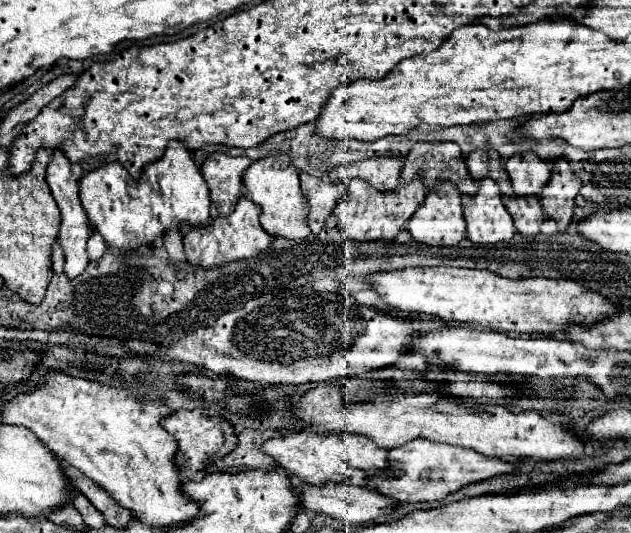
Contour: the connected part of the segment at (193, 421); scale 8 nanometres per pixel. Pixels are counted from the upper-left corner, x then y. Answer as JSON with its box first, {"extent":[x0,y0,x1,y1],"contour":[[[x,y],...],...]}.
{"extent":[161,409,237,472],"contour":[[[181,409],[181,411],[175,411],[171,413],[169,417],[165,417],[161,421],[163,429],[175,437],[177,441],[177,455],[175,455],[175,465],[179,467],[179,470],[185,470],[190,466],[191,472],[199,471],[199,465],[205,465],[205,463],[211,463],[213,457],[219,457],[219,451],[221,455],[229,453],[235,445],[237,445],[237,439],[233,437],[233,429],[231,425],[225,423],[225,433],[221,431],[221,427],[207,415],[203,415],[201,411],[189,411],[189,409]]]}

